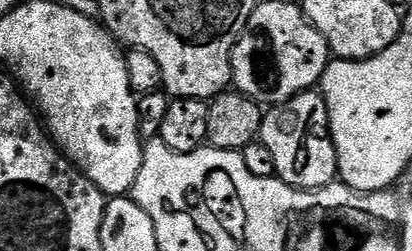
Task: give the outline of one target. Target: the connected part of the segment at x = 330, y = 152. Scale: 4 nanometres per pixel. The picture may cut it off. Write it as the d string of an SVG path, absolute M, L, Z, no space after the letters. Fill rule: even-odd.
M318 89L306 90L280 106L270 107L264 113L259 138L269 148L277 163L275 173L285 184L298 190L320 190L336 181L337 148L331 139L327 105Z

